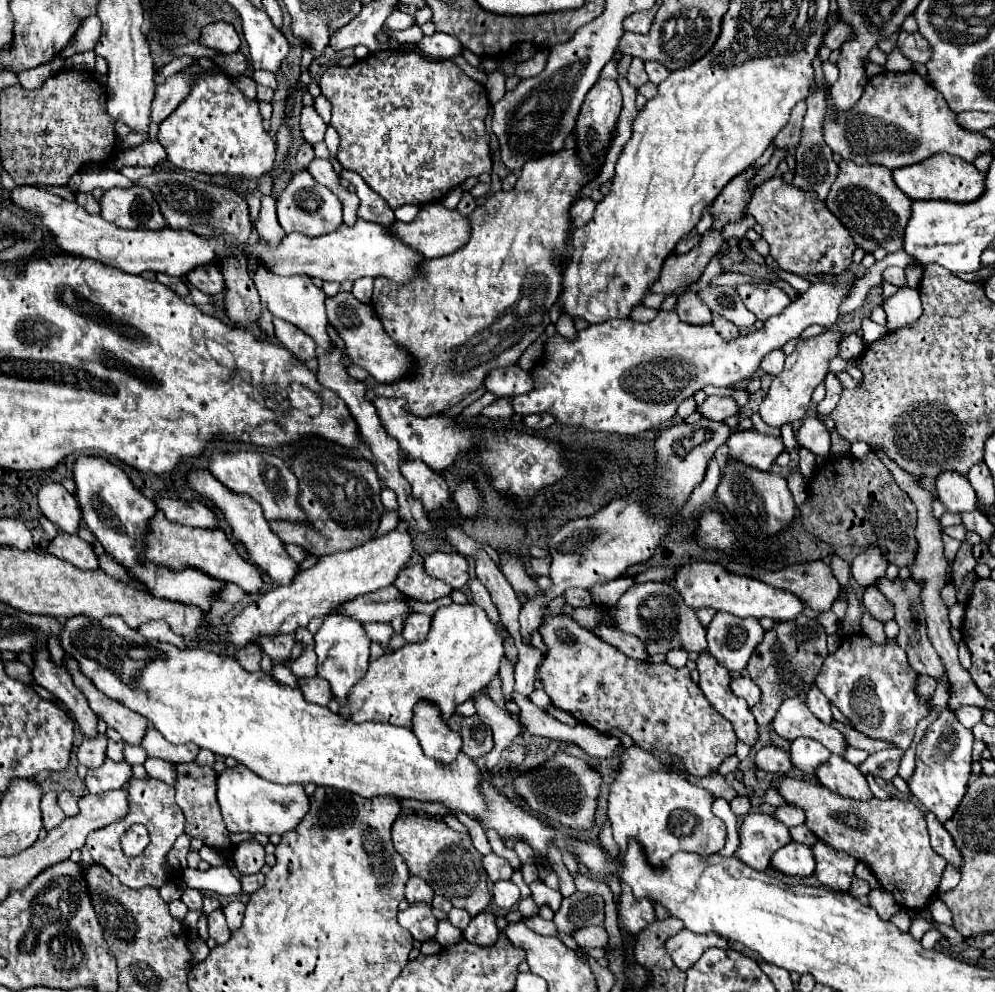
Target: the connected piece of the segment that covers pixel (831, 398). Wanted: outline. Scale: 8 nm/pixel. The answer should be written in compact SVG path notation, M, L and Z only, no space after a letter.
M834 372L828 373L824 379L826 386L826 395L822 403L818 403L818 417L824 417L824 415L830 415L830 411L836 407L838 403L838 397L840 397L840 391L844 389L842 383L838 381Z

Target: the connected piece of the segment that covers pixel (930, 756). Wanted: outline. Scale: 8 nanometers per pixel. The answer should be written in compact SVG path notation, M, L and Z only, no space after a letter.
M944 711L924 733L916 749L916 771L906 781L910 793L924 805L926 811L934 813L940 823L946 823L956 813L968 785L972 771L972 731L956 721L956 715Z

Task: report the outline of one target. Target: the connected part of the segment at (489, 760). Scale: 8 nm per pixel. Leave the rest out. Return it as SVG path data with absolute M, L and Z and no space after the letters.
M484 691L474 701L478 717L488 727L492 727L494 733L494 749L484 757L486 771L492 771L500 763L500 753L520 735L520 725L512 719L512 715L506 709L498 707Z

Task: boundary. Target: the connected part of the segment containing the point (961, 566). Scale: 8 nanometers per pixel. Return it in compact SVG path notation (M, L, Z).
M962 541L956 561L952 565L952 577L954 577L954 587L962 585L962 579L966 573L970 573L976 567L976 559L972 555L972 545L968 541Z

